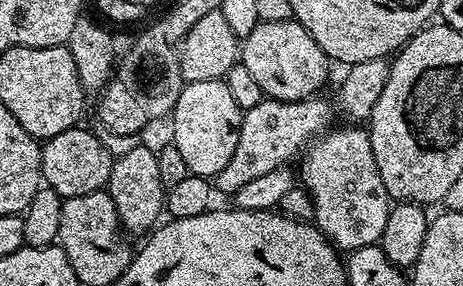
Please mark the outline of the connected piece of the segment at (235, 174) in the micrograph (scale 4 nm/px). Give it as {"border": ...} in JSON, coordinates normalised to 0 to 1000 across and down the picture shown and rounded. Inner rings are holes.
{"border":[[[676,336],[641,357],[611,357],[598,343],[570,343],[549,378],[525,388],[523,448],[514,462],[514,517],[505,517],[505,545],[488,570],[488,587],[471,601],[462,650],[492,685],[508,685],[514,657],[538,629],[549,629],[575,601],[592,601],[592,587],[624,577],[631,549],[663,503],[672,483],[674,514],[665,524],[665,636],[661,661],[678,713],[680,787],[704,797],[711,846],[734,881],[758,881],[773,867],[810,860],[825,825],[825,797],[834,797],[834,755],[842,731],[842,696],[834,671],[834,643],[825,643],[825,615],[816,601],[816,573],[808,559],[808,517],[799,517],[799,476],[793,451],[769,434],[743,434],[728,455],[708,455],[691,469],[717,427],[721,371],[698,357],[698,339]]]}

